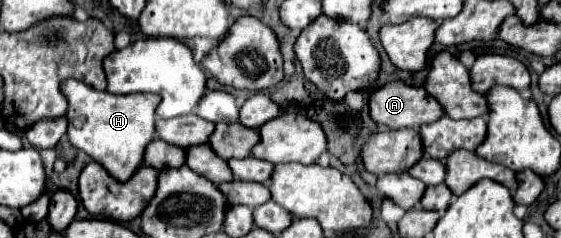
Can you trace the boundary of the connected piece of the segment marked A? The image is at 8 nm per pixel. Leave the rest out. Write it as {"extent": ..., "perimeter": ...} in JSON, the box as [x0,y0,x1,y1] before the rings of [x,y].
{"extent":[367,80,443,130],"perimeter":[[[393,80],[393,82],[383,84],[381,88],[371,90],[367,104],[369,104],[371,118],[389,130],[399,130],[399,128],[417,130],[421,124],[435,122],[443,116],[439,102],[433,96],[429,96],[429,92],[423,86],[409,86],[403,80]]]}

